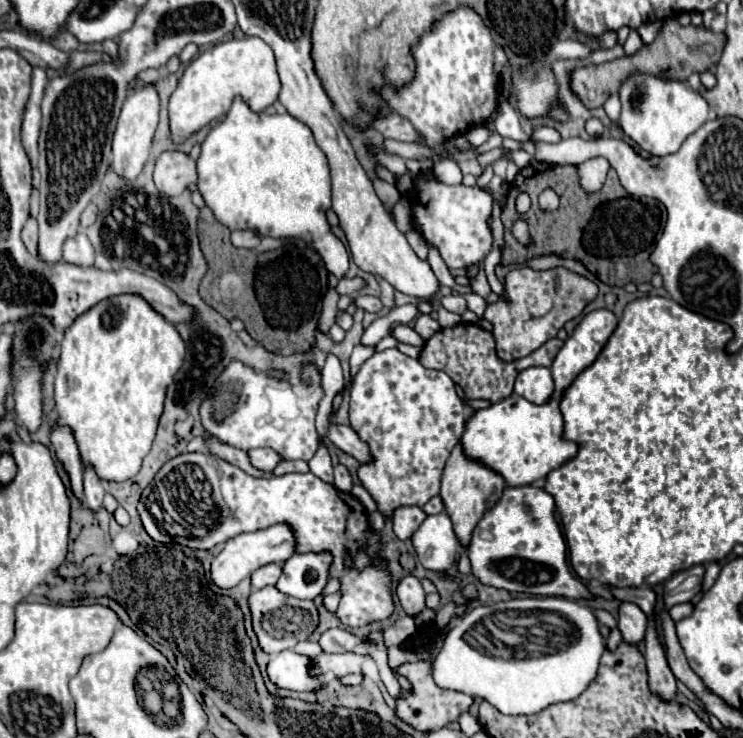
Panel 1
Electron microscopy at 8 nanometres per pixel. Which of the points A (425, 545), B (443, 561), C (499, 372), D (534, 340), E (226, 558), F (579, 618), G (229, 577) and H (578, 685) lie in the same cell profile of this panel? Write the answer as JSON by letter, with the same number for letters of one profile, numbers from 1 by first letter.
{"A":1,"B":1,"C":2,"D":3,"E":4,"F":5,"G":4,"H":5}

